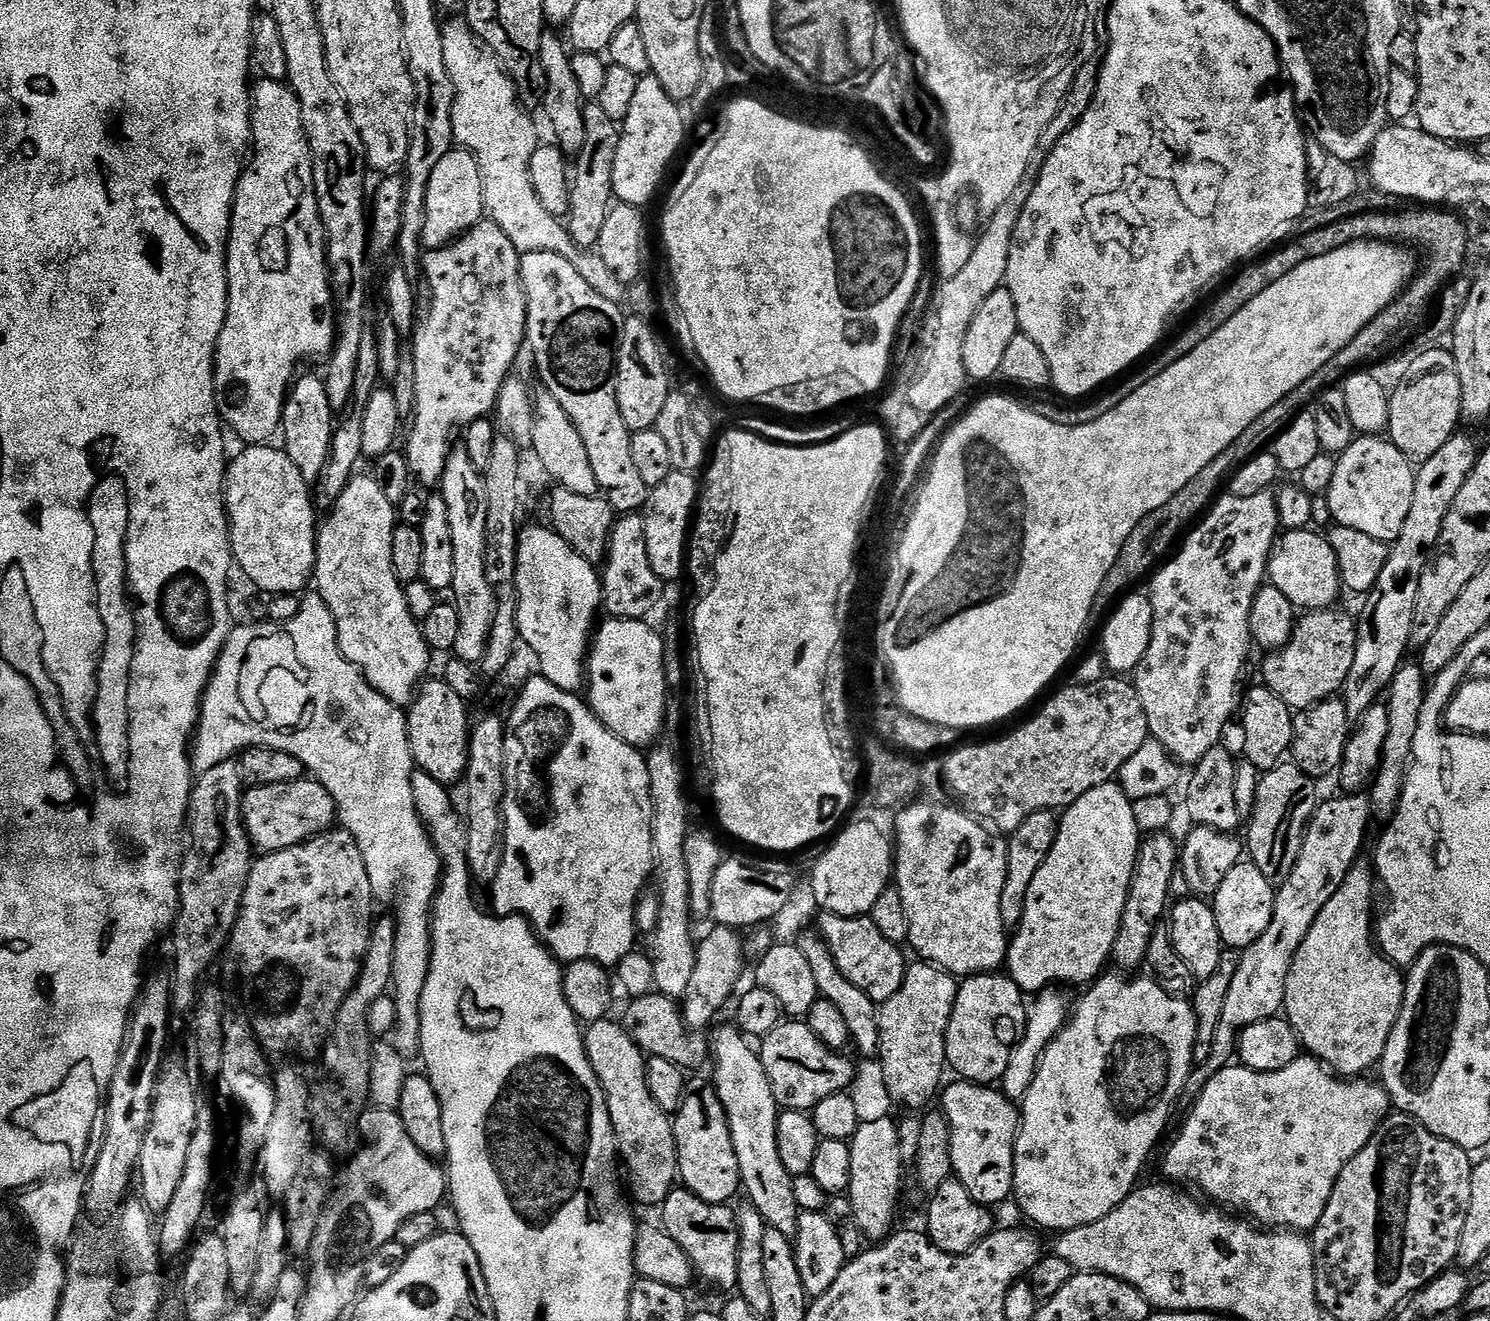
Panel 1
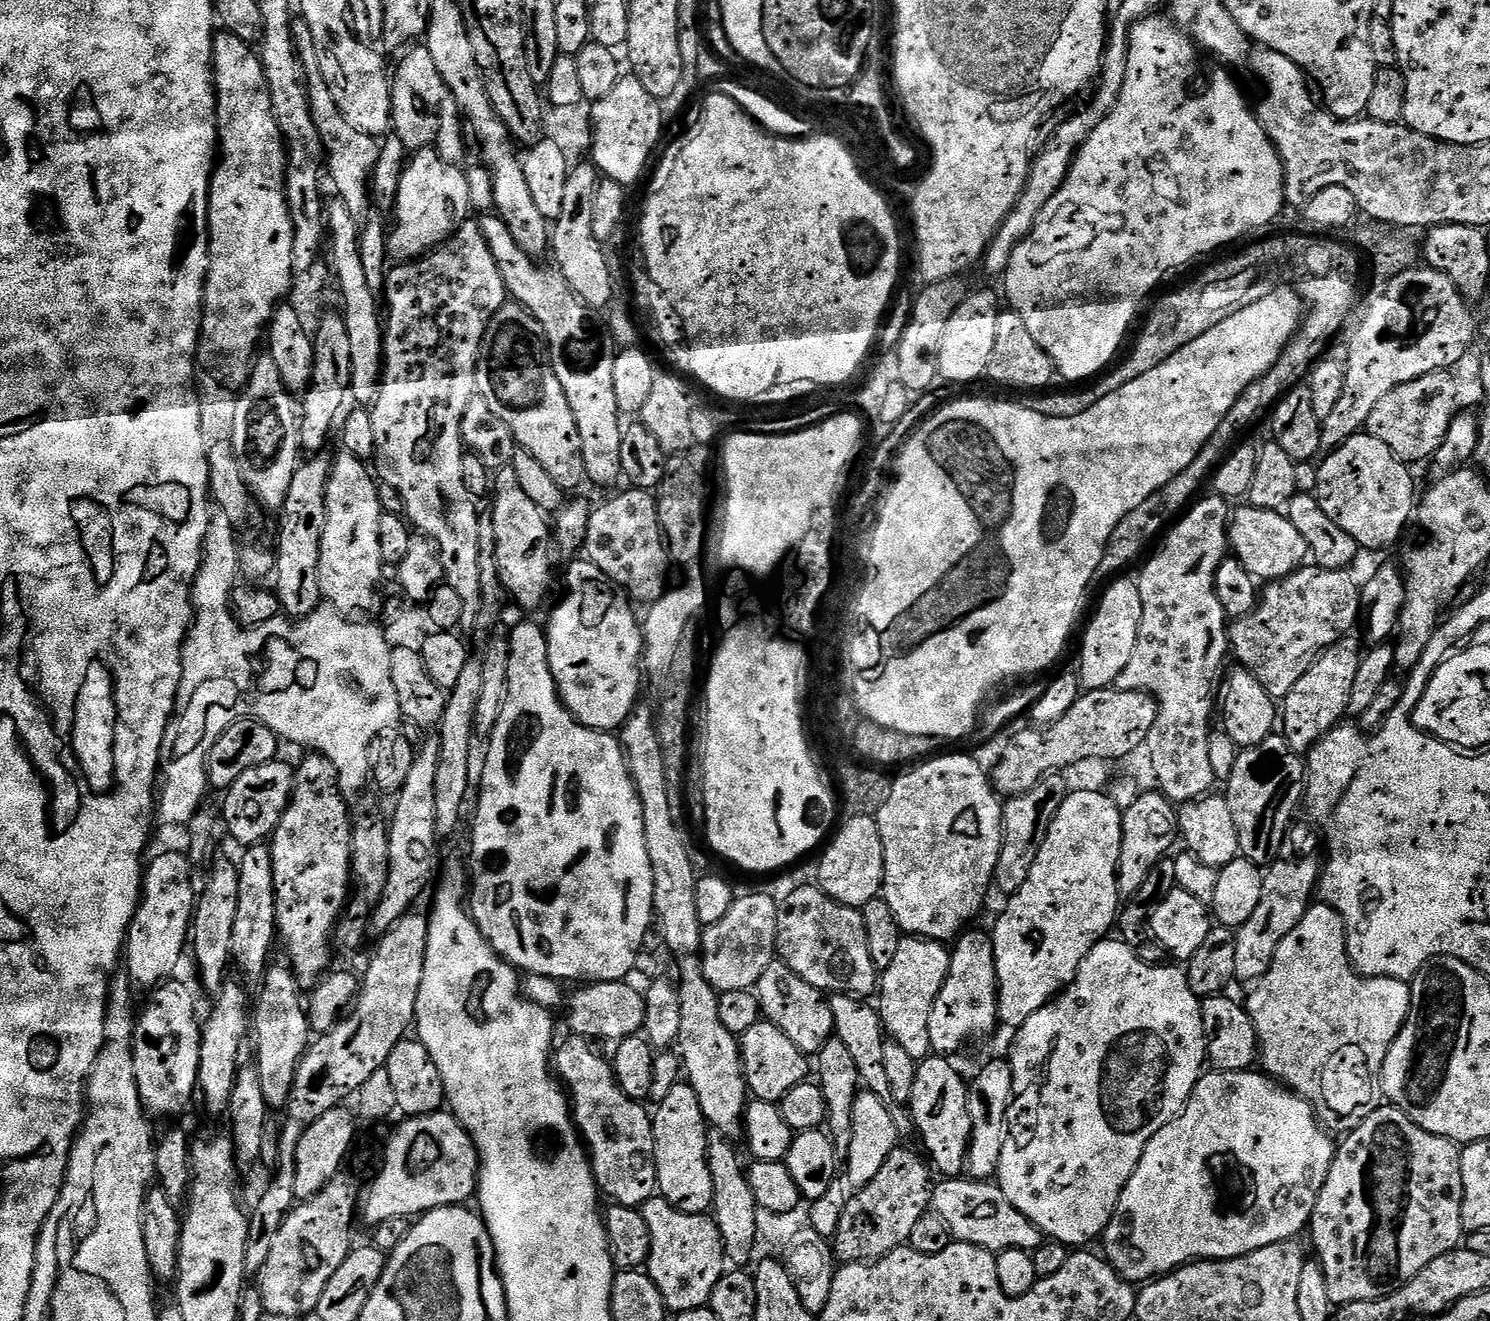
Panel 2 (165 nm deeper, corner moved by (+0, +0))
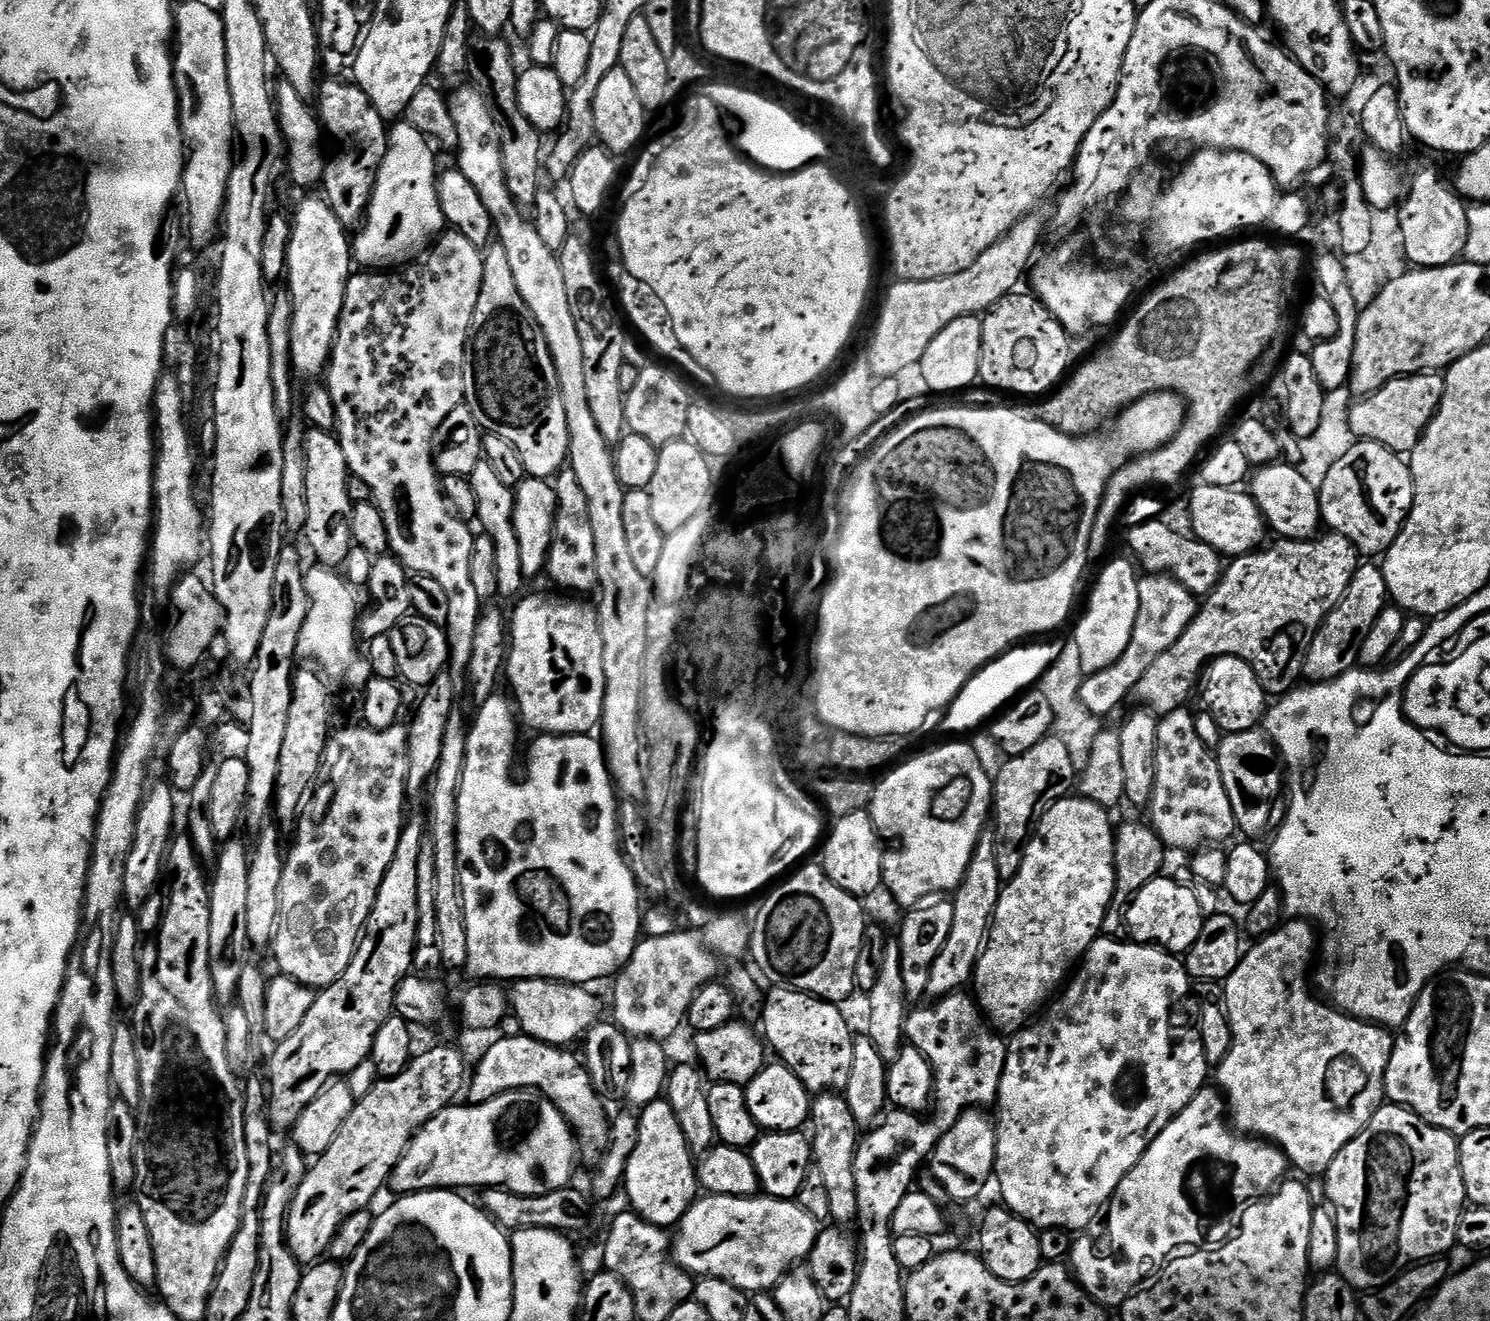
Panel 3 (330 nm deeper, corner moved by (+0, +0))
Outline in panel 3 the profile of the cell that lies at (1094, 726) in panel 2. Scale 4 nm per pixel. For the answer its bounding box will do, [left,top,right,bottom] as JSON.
[1134,530,1362,718]

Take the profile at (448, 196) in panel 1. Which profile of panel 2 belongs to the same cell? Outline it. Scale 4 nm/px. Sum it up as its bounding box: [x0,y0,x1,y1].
[386,150,470,262]

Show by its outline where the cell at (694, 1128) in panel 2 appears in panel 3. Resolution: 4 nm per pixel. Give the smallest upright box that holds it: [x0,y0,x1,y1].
[622,1098,698,1230]

